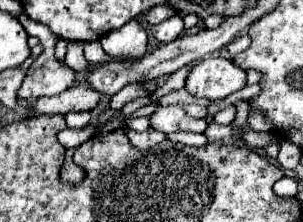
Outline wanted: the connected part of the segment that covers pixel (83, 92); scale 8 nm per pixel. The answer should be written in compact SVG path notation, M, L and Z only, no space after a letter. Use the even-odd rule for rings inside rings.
M69 87L61 95L41 97L35 101L37 113L71 113L71 111L91 111L101 101L101 93L91 87Z

